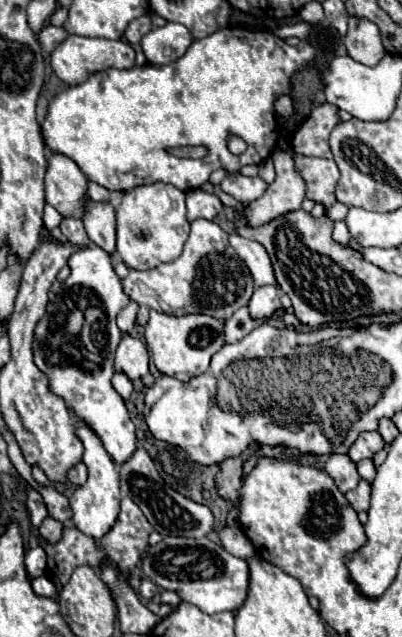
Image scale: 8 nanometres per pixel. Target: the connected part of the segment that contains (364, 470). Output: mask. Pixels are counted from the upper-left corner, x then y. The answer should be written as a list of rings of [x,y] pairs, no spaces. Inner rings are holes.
[[[365,459],[363,463],[359,463],[357,465],[357,471],[359,471],[359,477],[361,479],[365,479],[365,481],[373,481],[373,477],[375,477],[375,467],[373,467],[373,461],[371,459]]]

